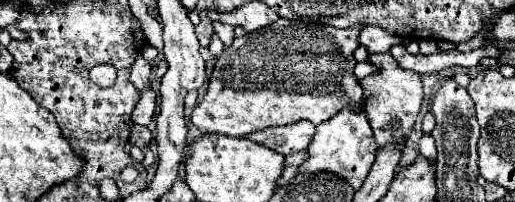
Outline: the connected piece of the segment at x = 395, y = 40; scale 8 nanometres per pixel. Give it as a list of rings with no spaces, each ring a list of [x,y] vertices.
[[[365,26],[359,34],[359,44],[363,44],[369,52],[375,52],[375,54],[384,53],[394,45],[405,46],[409,40],[411,39],[401,38],[377,26]]]

